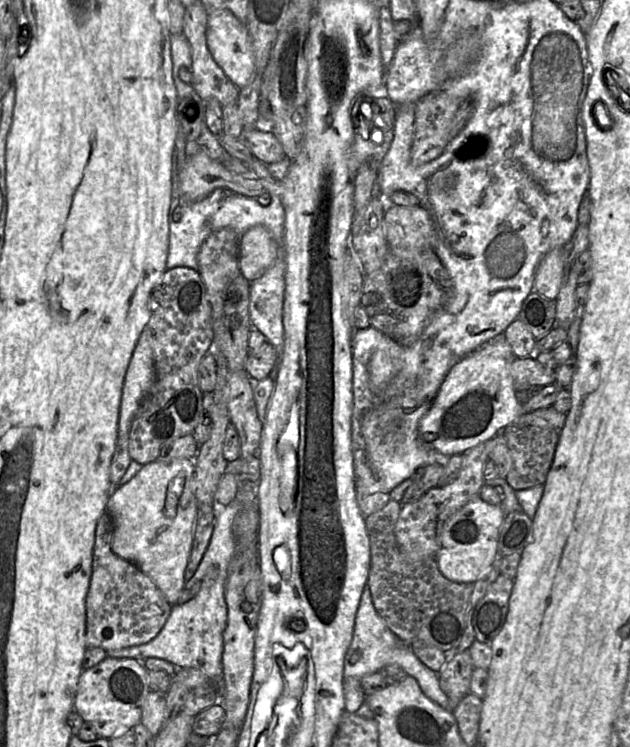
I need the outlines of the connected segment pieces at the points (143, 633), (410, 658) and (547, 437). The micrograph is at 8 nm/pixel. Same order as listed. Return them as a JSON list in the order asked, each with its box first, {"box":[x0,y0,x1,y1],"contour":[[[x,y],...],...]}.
[{"box":[85,511,172,651],"contour":[[[107,511],[96,526],[92,575],[85,601],[86,646],[100,647],[106,651],[149,642],[160,632],[172,609],[147,575],[113,552],[113,534],[113,520]]]},{"box":[344,584,452,712],"contour":[[[366,584],[355,618],[353,637],[345,655],[344,678],[363,678],[368,674],[379,672],[382,667],[389,664],[400,666],[407,675],[416,679],[421,690],[429,699],[443,709],[452,712],[449,699],[440,687],[438,673],[425,666],[415,655],[410,645],[403,642],[387,626],[376,611],[371,592]]]},{"box":[502,406,567,490],"contour":[[[549,406],[525,413],[503,429],[502,433],[513,461],[506,480],[514,490],[528,489],[544,484],[553,463],[566,416],[567,413],[558,412]]]}]

